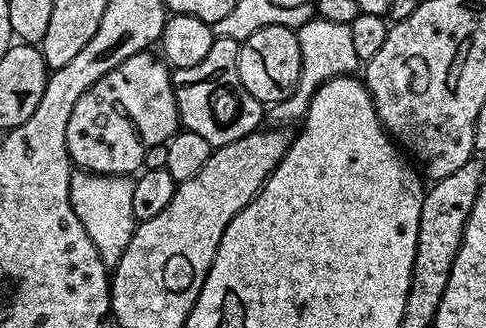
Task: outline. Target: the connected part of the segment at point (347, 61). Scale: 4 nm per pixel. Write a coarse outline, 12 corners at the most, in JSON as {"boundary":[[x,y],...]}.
{"boundary":[[314,16],[296,31],[300,83],[269,110],[301,122],[324,83],[357,74],[350,26]]}

